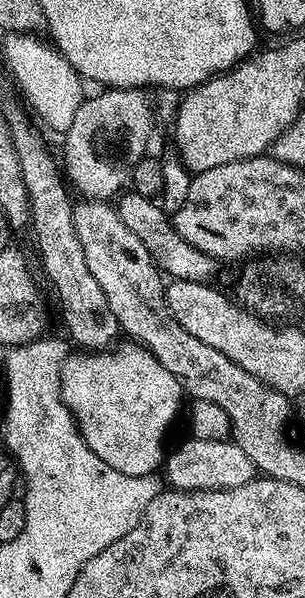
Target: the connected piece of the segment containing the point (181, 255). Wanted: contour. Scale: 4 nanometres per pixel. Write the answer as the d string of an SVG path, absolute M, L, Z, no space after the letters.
M131 189L118 196L117 210L121 221L125 221L125 229L130 229L133 237L138 237L141 245L149 249L156 267L164 276L198 283L211 283L214 280L216 259L184 241L175 230L172 220L164 213L162 206L157 205L155 199L141 197L141 193Z

